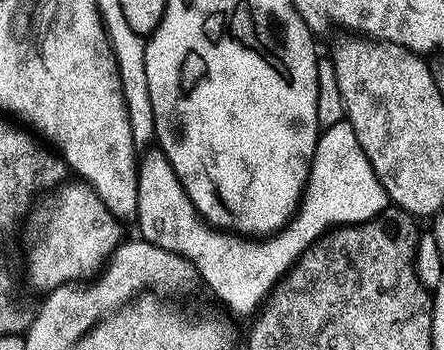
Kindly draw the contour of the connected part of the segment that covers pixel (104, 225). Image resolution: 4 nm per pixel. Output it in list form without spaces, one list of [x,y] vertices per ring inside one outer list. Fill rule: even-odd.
[[[85,181],[73,182],[63,182],[43,198],[45,201],[32,227],[30,243],[34,248],[30,247],[26,251],[26,279],[36,290],[42,291],[41,293],[55,291],[65,283],[93,280],[101,272],[111,253],[124,242],[123,224],[107,209],[93,187]]]

